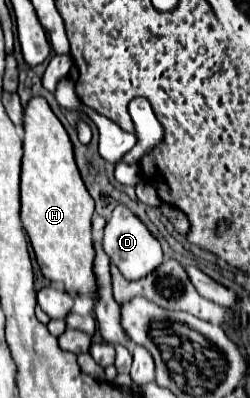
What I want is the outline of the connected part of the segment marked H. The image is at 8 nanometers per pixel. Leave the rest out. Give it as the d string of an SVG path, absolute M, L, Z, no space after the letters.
M33 97L25 107L23 129L21 221L41 273L53 283L63 283L67 293L85 295L95 301L99 299L99 283L93 273L95 247L91 239L95 201L79 175L69 135L43 97Z

